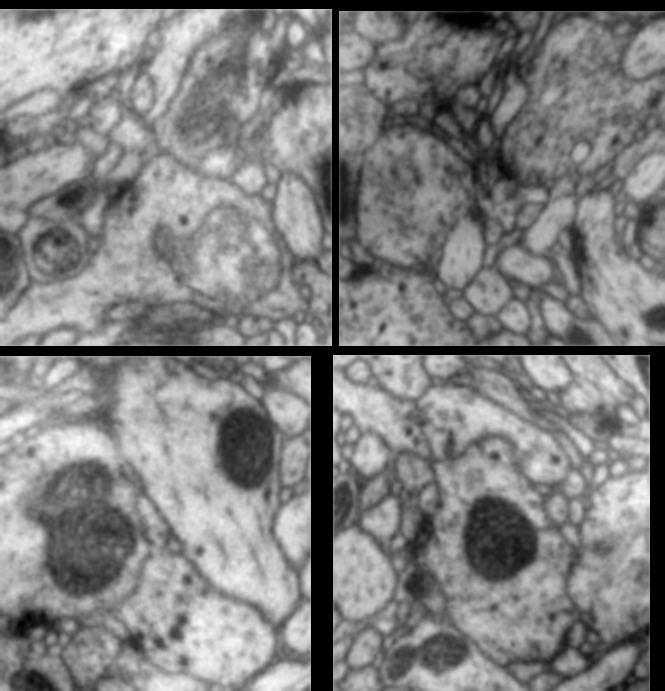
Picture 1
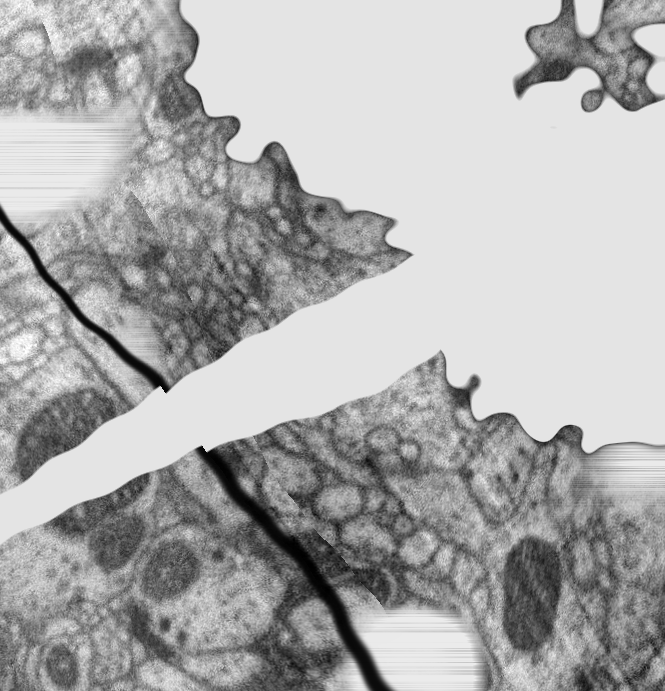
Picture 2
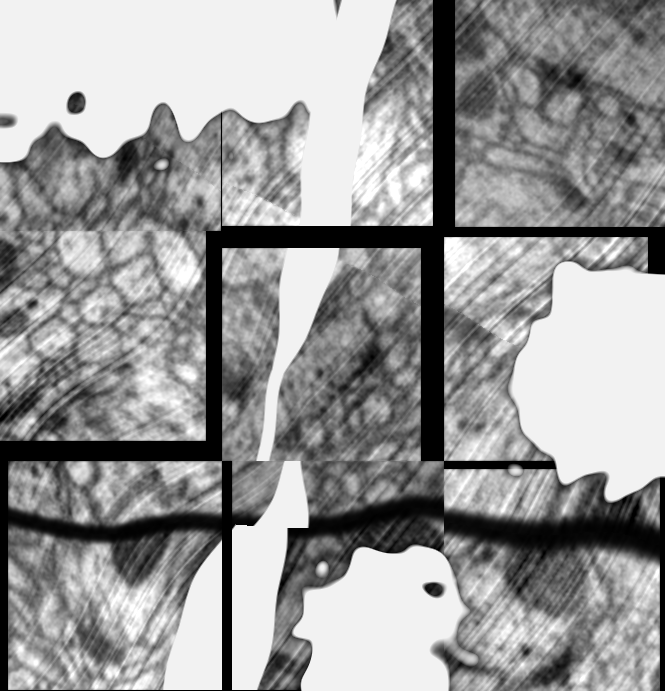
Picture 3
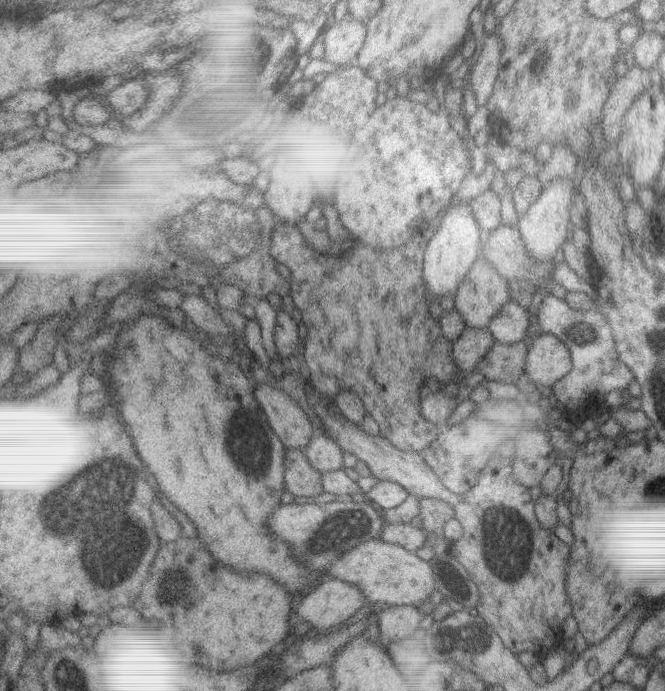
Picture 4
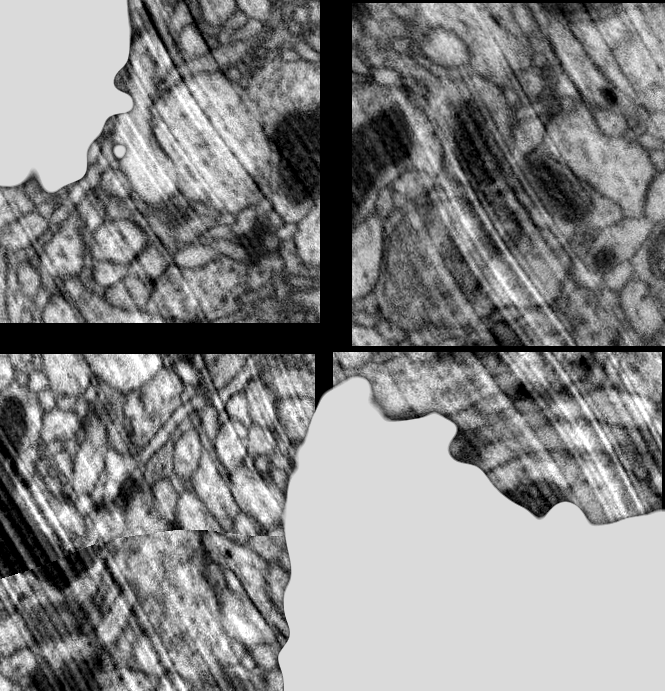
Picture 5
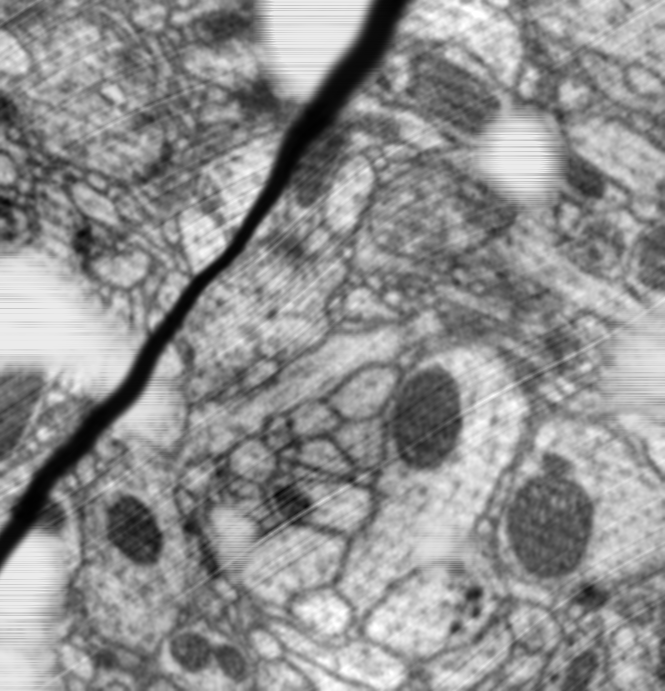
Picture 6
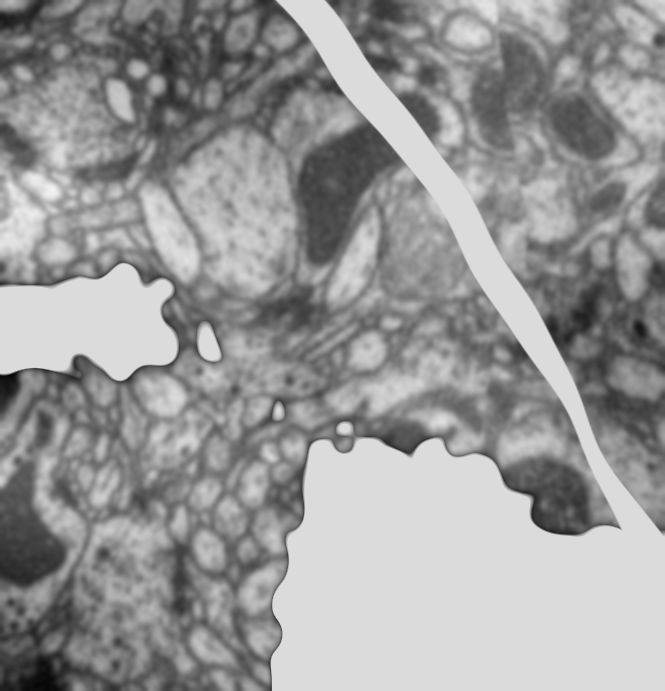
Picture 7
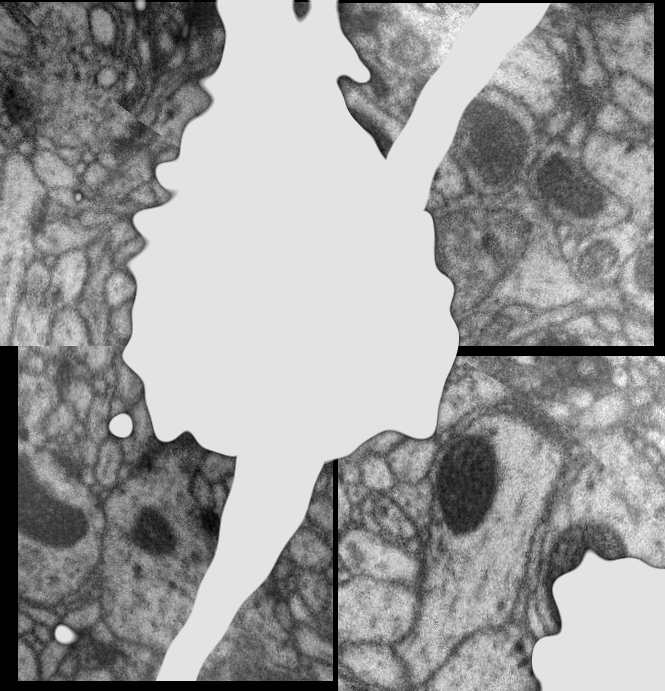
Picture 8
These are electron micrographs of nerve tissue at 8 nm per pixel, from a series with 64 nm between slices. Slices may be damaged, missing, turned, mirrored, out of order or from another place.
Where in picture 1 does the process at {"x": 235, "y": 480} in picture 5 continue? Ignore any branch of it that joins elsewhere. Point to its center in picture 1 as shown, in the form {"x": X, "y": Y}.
{"x": 304, "y": 525}

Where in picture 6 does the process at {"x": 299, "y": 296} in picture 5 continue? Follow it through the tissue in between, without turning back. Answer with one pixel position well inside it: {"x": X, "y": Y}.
{"x": 359, "y": 303}

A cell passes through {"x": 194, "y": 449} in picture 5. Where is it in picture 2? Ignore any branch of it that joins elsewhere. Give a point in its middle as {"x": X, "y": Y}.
{"x": 467, "y": 573}

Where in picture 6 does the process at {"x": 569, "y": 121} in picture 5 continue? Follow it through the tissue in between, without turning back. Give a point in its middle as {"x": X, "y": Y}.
{"x": 633, "y": 160}

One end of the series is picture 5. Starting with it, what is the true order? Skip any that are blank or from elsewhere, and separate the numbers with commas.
5, 7, 8, 6, 1, 4, 2, 3

